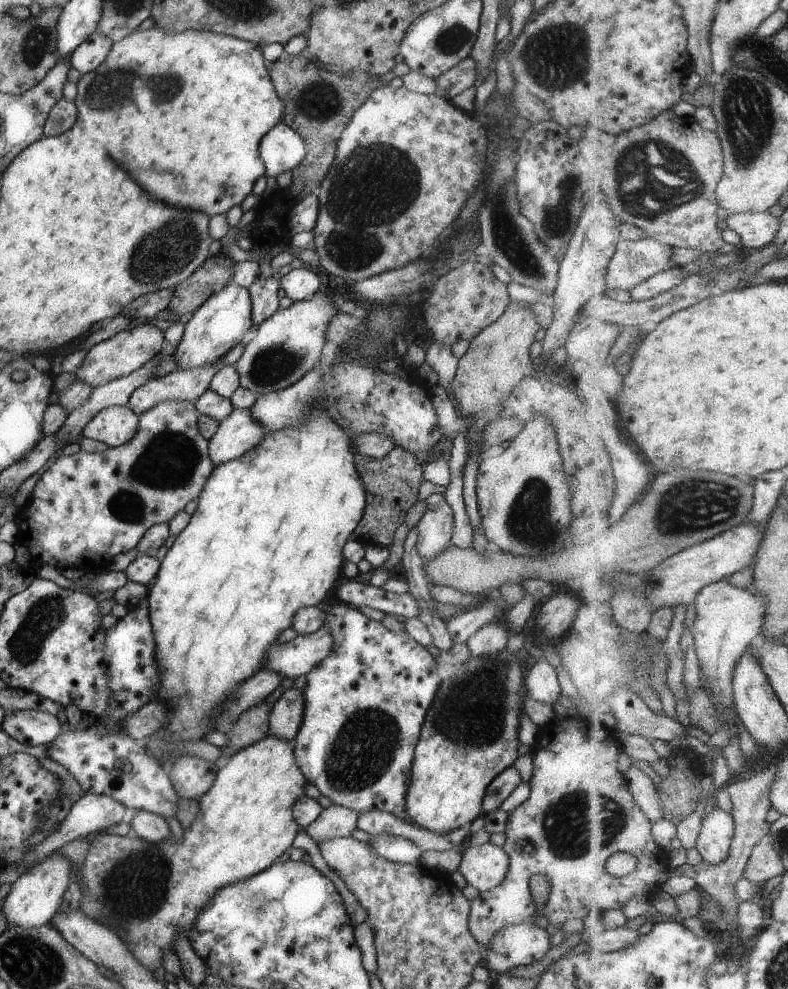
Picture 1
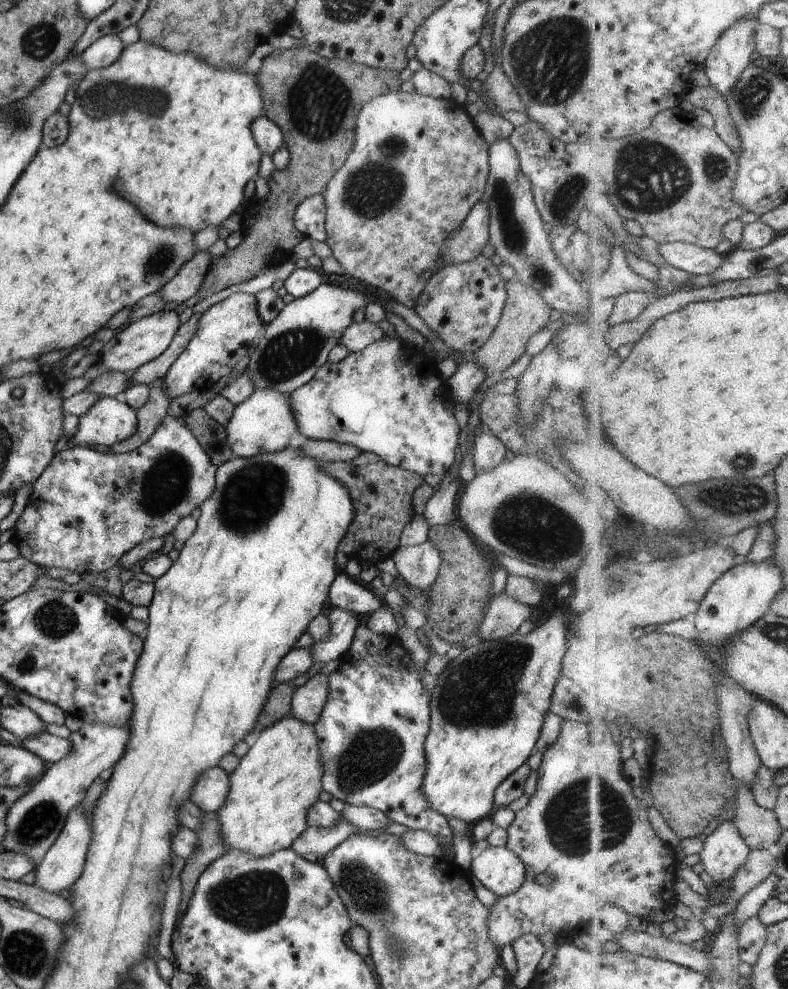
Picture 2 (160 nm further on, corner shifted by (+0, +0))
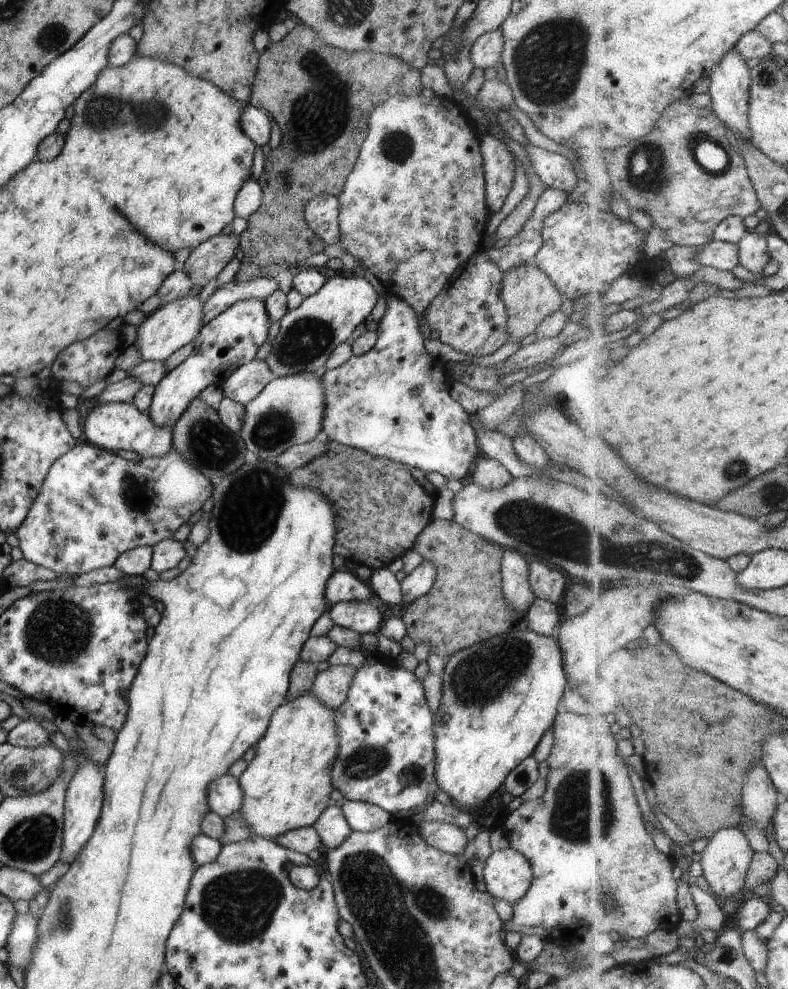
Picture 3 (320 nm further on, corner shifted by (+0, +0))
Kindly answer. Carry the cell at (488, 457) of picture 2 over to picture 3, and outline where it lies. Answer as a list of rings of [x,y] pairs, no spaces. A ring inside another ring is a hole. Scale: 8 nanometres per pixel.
[[[479,454],[469,472],[467,481],[477,484],[481,488],[503,488],[511,480],[511,474],[497,462],[497,460],[488,458]]]

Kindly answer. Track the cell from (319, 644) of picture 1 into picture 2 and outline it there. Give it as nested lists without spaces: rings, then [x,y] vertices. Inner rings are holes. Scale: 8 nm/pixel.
[[[334,607],[329,612],[328,622],[330,636],[325,641],[313,643],[309,648],[312,650],[314,663],[329,663],[342,657],[349,649],[353,632],[357,628],[357,622],[361,622],[362,617],[355,618],[353,613]]]

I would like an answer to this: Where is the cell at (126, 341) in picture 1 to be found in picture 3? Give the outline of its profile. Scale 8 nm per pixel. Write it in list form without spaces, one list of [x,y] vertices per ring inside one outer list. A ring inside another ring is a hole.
[[[198,296],[177,298],[145,315],[137,328],[133,345],[143,361],[161,362],[190,341],[195,341],[201,330],[201,300]]]

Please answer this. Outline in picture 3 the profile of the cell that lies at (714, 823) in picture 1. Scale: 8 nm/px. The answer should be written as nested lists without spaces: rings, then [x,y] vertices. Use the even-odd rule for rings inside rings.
[[[721,828],[710,840],[704,843],[702,854],[702,871],[704,878],[718,899],[741,896],[747,889],[745,878],[753,863],[755,853],[748,837],[741,828]]]

